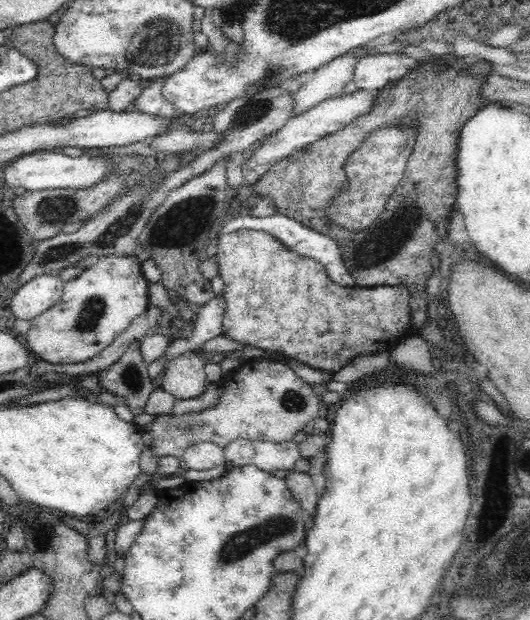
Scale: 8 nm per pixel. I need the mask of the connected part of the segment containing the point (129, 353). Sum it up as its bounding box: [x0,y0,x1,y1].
[96,339,158,417]

